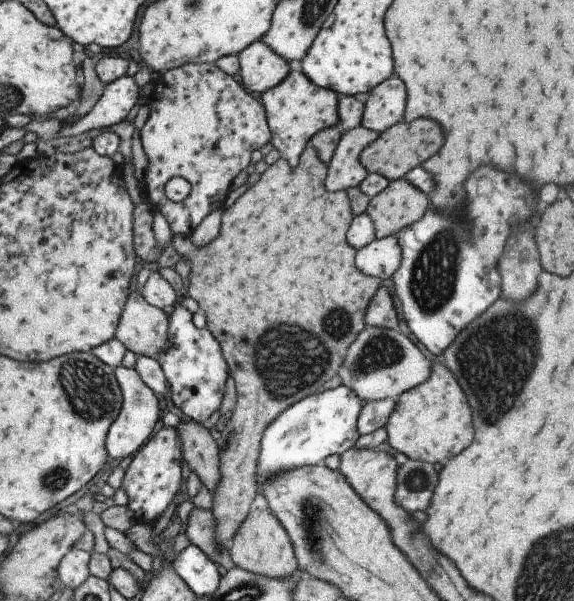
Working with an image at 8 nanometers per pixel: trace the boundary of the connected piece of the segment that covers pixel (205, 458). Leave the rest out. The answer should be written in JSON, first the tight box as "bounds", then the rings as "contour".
{"bounds":[176,422,221,493],"contour":[[[181,422],[176,428],[182,459],[188,462],[209,492],[214,493],[221,479],[218,439],[213,438],[210,430],[198,424]]]}

